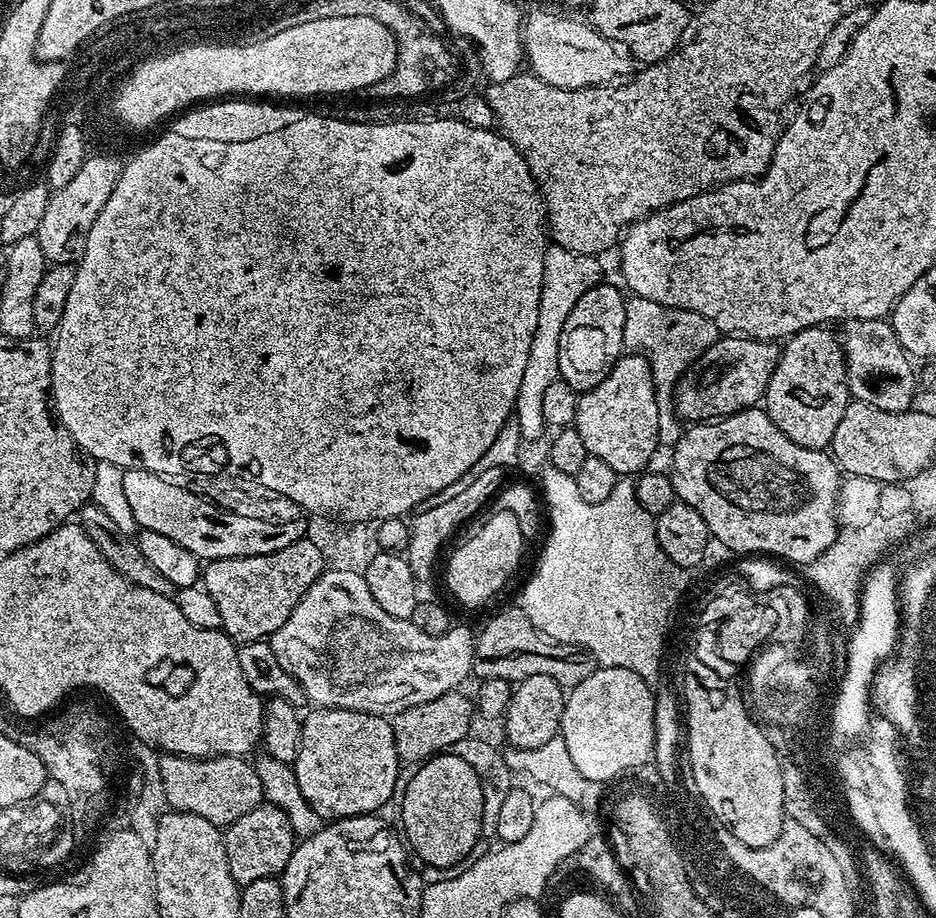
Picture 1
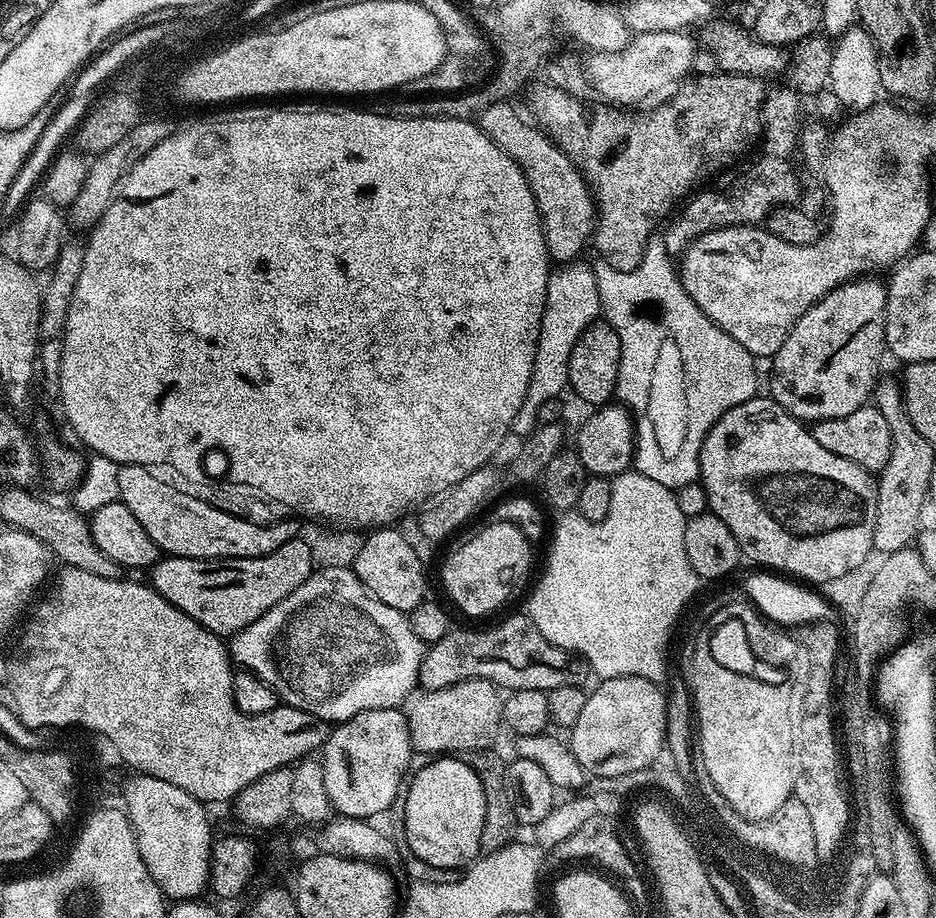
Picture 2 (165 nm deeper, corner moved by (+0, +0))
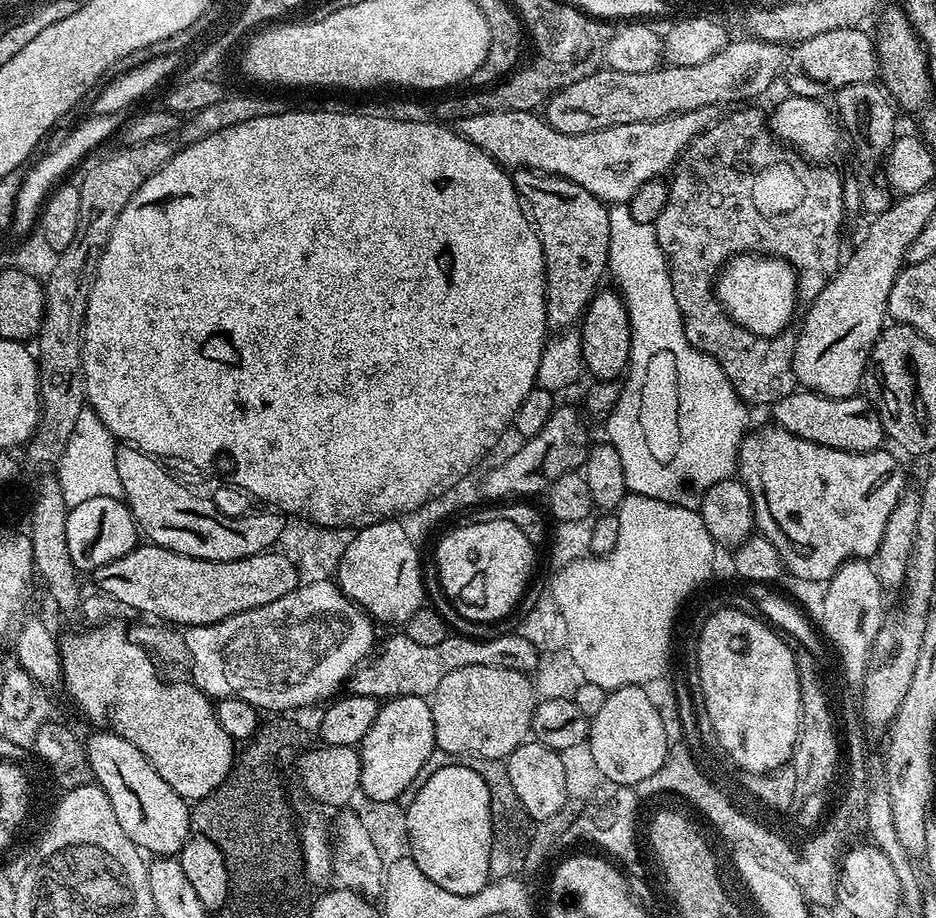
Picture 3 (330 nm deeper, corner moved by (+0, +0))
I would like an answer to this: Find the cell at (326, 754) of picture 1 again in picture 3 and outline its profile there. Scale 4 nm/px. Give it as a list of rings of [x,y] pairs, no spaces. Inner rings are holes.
[[[394,696],[383,701],[378,718],[374,718],[374,726],[366,730],[358,751],[360,792],[378,802],[399,801],[400,795],[421,779],[420,771],[427,766],[432,752],[437,751],[431,703],[422,696]]]

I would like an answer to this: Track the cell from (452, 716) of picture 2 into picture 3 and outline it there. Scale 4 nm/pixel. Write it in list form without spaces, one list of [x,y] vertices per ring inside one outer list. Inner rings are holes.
[[[462,666],[450,670],[442,682],[438,682],[438,690],[430,697],[434,714],[434,738],[436,747],[442,753],[449,752],[452,758],[490,758],[507,761],[508,755],[519,744],[529,739],[532,730],[532,715],[538,703],[533,681],[527,675],[513,668],[498,666]]]

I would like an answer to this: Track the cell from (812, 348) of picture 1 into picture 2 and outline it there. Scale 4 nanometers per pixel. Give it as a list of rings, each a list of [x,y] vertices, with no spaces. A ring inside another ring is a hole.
[[[865,274],[855,280],[845,280],[839,284],[834,290],[830,290],[820,301],[814,306],[810,306],[810,310],[806,310],[806,314],[802,314],[802,318],[798,318],[798,322],[790,330],[790,334],[786,338],[786,342],[782,342],[780,349],[776,351],[776,355],[771,357],[772,364],[772,392],[771,399],[776,400],[783,406],[791,416],[796,417],[801,422],[815,422],[818,420],[833,420],[834,418],[846,418],[846,414],[854,414],[854,410],[865,407],[869,403],[870,397],[873,395],[874,389],[878,383],[880,372],[880,359],[886,356],[886,345],[884,335],[886,334],[886,298],[888,297],[888,289],[885,281],[872,280],[871,275]]]

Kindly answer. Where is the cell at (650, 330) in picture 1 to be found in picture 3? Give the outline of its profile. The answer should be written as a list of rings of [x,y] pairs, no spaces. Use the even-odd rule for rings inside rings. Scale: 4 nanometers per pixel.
[[[627,203],[611,205],[608,217],[608,272],[616,279],[615,287],[624,302],[624,311],[628,313],[630,358],[620,397],[606,421],[606,440],[618,450],[618,458],[622,458],[622,471],[626,474],[626,486],[631,495],[699,509],[704,492],[710,490],[714,482],[727,480],[737,471],[740,443],[750,428],[750,408],[732,389],[732,383],[716,361],[697,350],[686,338],[682,314],[678,302],[674,302],[674,290],[670,286],[668,263],[658,246],[655,227],[635,220]]]

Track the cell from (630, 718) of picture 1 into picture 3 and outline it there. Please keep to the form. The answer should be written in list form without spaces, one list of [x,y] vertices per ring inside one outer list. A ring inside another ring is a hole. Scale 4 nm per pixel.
[[[626,686],[609,691],[606,702],[602,702],[602,710],[590,717],[586,743],[594,756],[597,773],[607,783],[609,780],[612,784],[628,784],[624,786],[643,785],[640,760],[644,760],[644,750],[654,748],[644,748],[642,744],[646,740],[670,740],[670,732],[664,729],[664,720],[648,692],[644,686]]]

